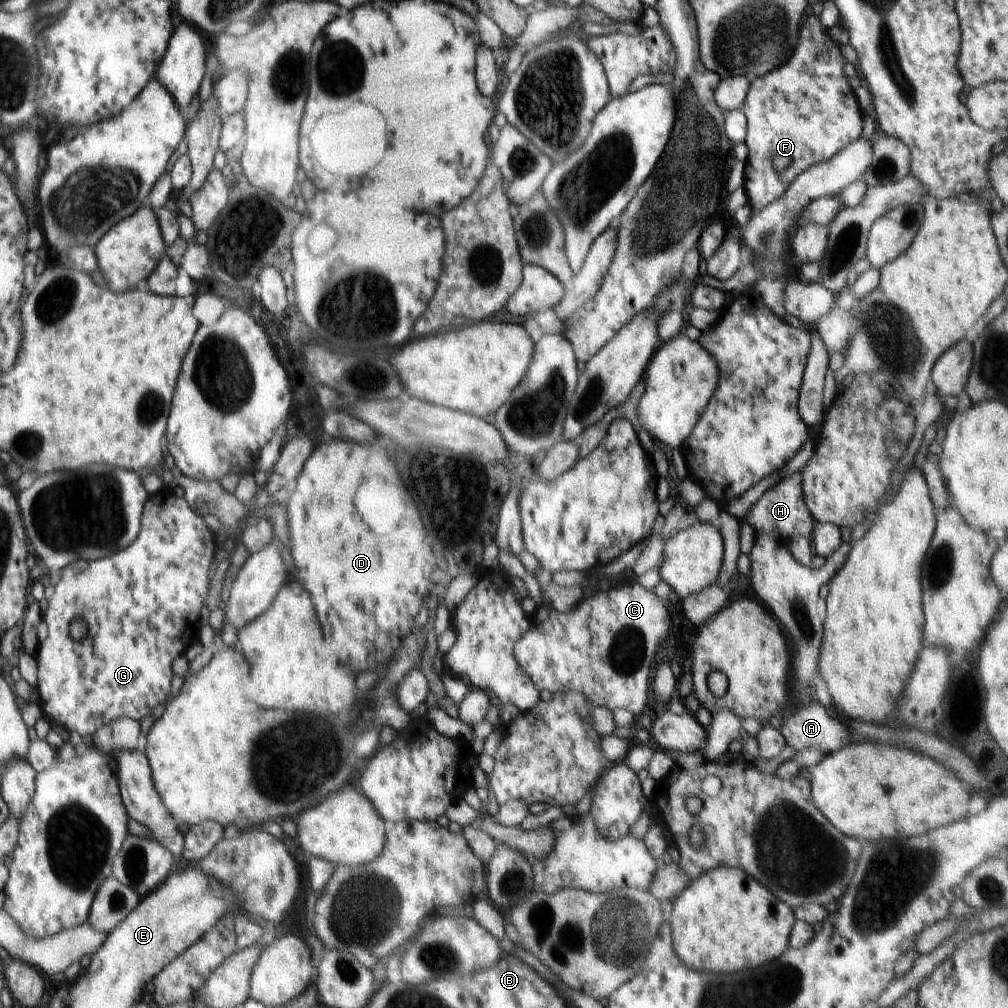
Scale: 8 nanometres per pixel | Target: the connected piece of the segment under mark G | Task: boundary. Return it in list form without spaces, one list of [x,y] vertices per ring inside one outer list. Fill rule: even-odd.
[[[158,492],[158,494],[154,494],[150,498],[150,506],[146,506],[146,518],[142,518],[142,538],[138,538],[138,542],[134,542],[134,546],[130,546],[130,550],[122,550],[116,556],[111,554],[104,559],[86,562],[78,560],[78,562],[73,562],[70,566],[65,566],[62,569],[60,581],[55,585],[54,595],[48,601],[48,607],[44,612],[48,636],[44,641],[40,642],[35,658],[38,667],[36,690],[39,694],[39,707],[44,717],[50,722],[61,722],[68,732],[76,730],[81,736],[86,736],[86,734],[93,736],[106,723],[118,717],[126,716],[126,718],[132,718],[132,720],[140,720],[142,716],[152,712],[156,706],[164,704],[168,700],[170,684],[172,684],[172,678],[174,678],[172,676],[172,662],[192,642],[194,634],[190,634],[190,630],[192,630],[194,624],[198,624],[200,608],[204,606],[204,600],[208,596],[208,572],[210,572],[212,560],[214,560],[214,538],[212,538],[210,528],[206,528],[206,524],[202,520],[202,513],[196,513],[184,498],[176,498],[174,494]],[[76,616],[84,618],[88,625],[88,636],[82,642],[75,642],[68,633],[68,625]]]

